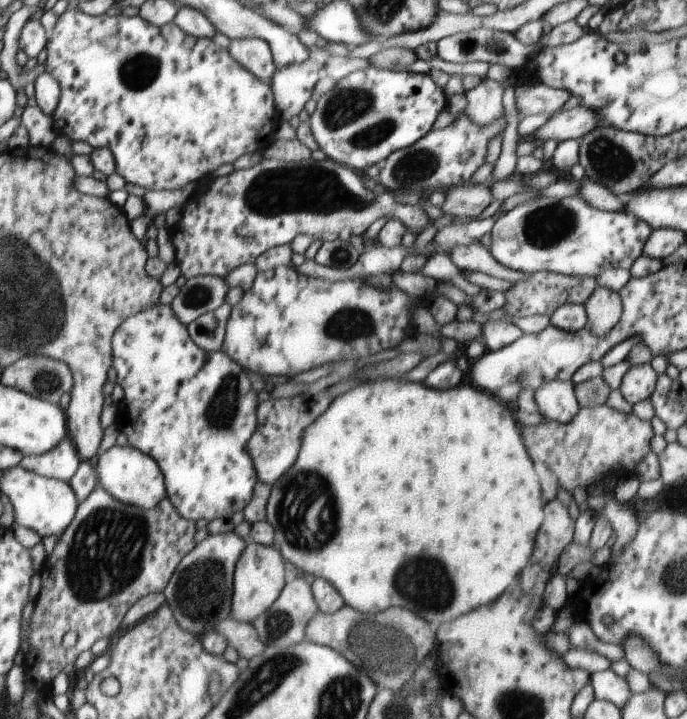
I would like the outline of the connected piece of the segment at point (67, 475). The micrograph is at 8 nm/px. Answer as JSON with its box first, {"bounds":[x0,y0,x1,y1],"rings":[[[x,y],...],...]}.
{"bounds":[20,437,82,482],"rings":[[[68,437],[57,445],[57,448],[49,450],[46,454],[25,457],[20,465],[41,476],[56,477],[71,482],[82,464],[76,443]]]}

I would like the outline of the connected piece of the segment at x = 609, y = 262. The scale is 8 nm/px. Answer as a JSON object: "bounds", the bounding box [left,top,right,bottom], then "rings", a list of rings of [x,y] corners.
{"bounds":[488,194,652,277],"rings":[[[577,194],[565,198],[540,197],[533,203],[519,204],[497,218],[490,232],[491,246],[488,250],[493,260],[505,268],[527,274],[545,271],[572,277],[596,277],[609,269],[628,270],[643,252],[652,229],[648,223],[625,210],[609,212],[593,208]]]}

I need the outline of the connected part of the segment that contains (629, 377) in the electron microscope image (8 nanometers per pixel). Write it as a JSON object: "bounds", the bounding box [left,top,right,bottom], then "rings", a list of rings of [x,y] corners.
{"bounds":[619,362,657,406],"rings":[[[645,362],[645,364],[631,366],[619,380],[620,395],[631,406],[650,398],[656,386],[657,374],[651,365]]]}

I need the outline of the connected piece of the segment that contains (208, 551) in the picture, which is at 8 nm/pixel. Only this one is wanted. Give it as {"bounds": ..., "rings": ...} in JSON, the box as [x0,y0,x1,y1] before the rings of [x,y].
{"bounds":[164,531,249,637],"rings":[[[234,531],[208,535],[183,560],[164,590],[166,603],[172,606],[177,622],[185,630],[204,637],[219,622],[232,618],[234,576],[241,554],[248,548],[249,539],[243,539]]]}

